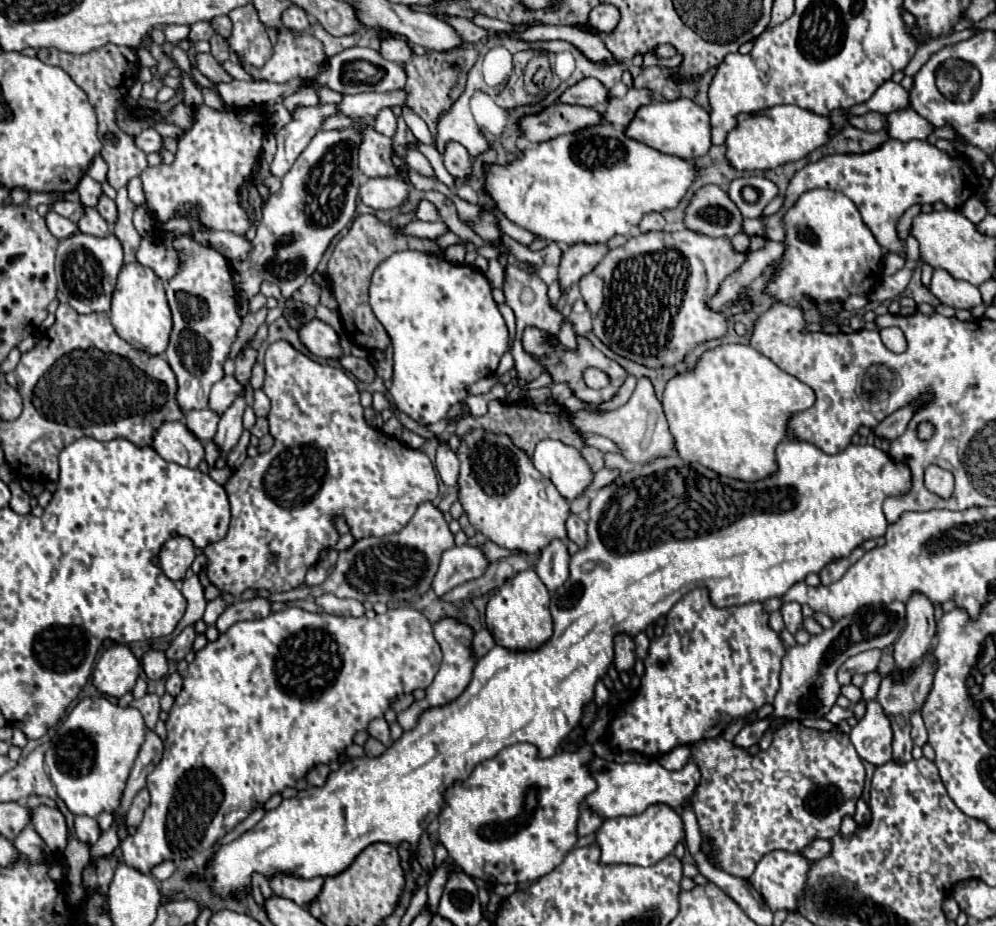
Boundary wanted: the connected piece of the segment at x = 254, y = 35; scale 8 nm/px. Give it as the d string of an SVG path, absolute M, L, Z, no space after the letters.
M252 4L236 8L230 12L230 20L234 22L232 36L228 38L230 50L240 54L248 64L264 66L272 56L272 42L266 34L266 26L258 20L258 12Z

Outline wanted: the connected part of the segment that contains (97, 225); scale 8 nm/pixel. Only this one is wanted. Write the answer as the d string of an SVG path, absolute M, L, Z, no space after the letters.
M82 204L82 220L78 220L78 228L92 236L106 236L110 232L106 220L102 220L102 216L98 216L98 210L84 206L84 204Z

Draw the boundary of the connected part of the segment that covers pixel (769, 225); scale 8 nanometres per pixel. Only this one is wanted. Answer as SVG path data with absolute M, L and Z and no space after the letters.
M888 140L882 148L868 154L826 156L818 162L806 164L802 170L794 174L784 194L784 206L780 208L782 212L764 218L762 222L766 240L784 240L782 218L786 210L798 200L798 196L810 188L838 190L844 196L848 196L858 206L858 212L864 224L874 234L876 242L888 252L902 254L904 244L896 236L898 216L902 216L904 210L912 204L936 204L938 200L942 200L950 210L962 208L964 202L978 190L978 176L964 156L950 156L922 140Z

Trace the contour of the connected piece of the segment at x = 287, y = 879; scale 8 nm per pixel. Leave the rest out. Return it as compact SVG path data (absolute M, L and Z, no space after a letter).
M270 876L268 882L274 894L294 900L300 906L306 906L322 890L324 880L320 876L310 878L310 880L302 880L300 876Z

